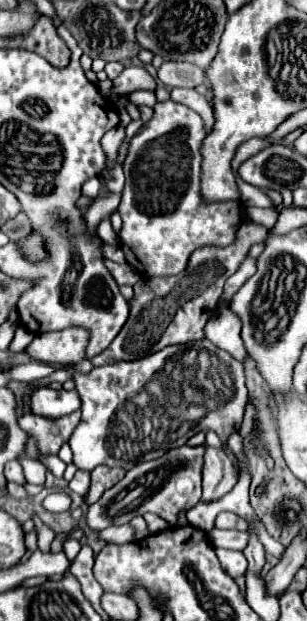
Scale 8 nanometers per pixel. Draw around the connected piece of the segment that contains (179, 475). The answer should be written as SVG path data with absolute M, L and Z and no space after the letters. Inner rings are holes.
M207 444L201 446L181 446L173 448L165 456L137 464L131 468L125 478L109 488L101 500L87 510L87 524L93 530L103 530L111 524L127 524L135 514L153 512L161 516L169 526L175 526L181 512L189 512L201 500L201 470L203 470L203 456ZM115 502L123 502L123 508L113 508Z

